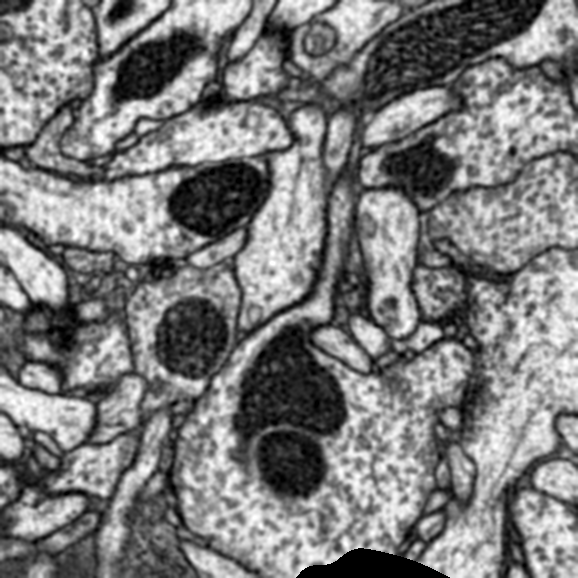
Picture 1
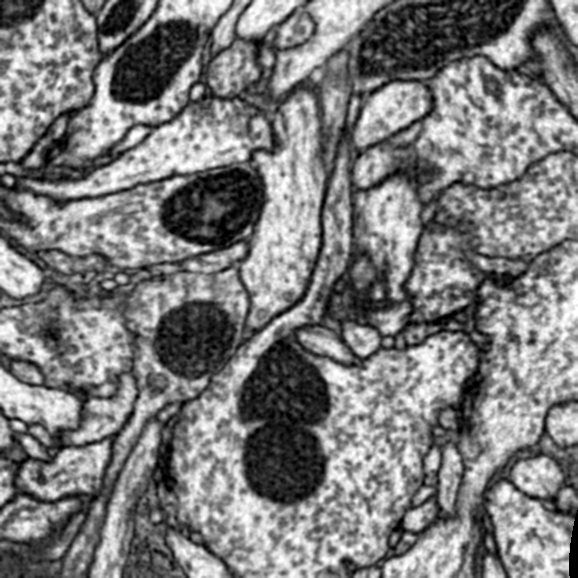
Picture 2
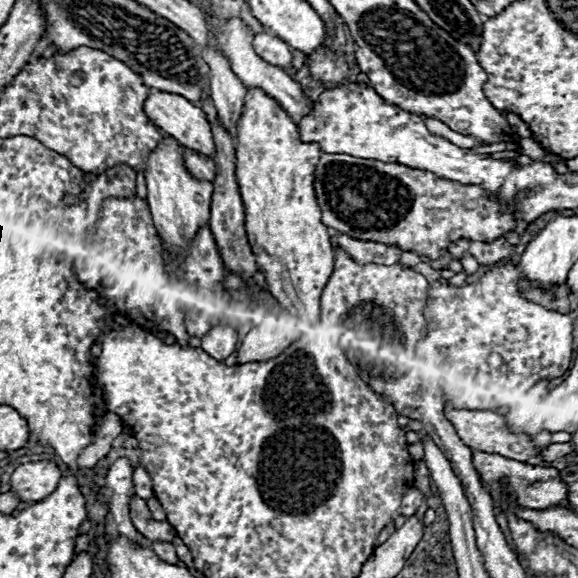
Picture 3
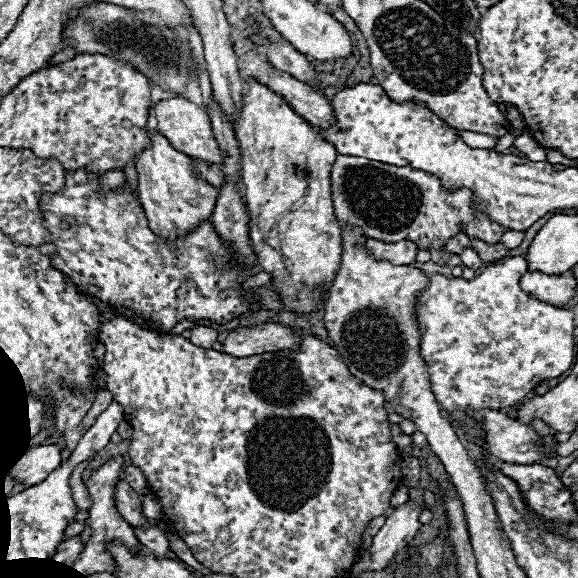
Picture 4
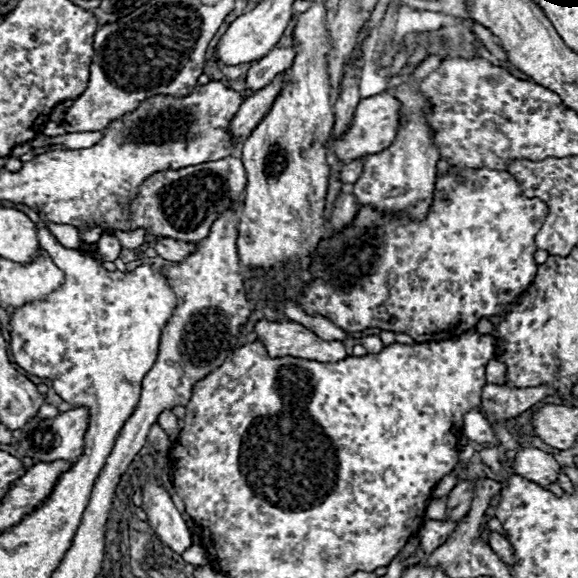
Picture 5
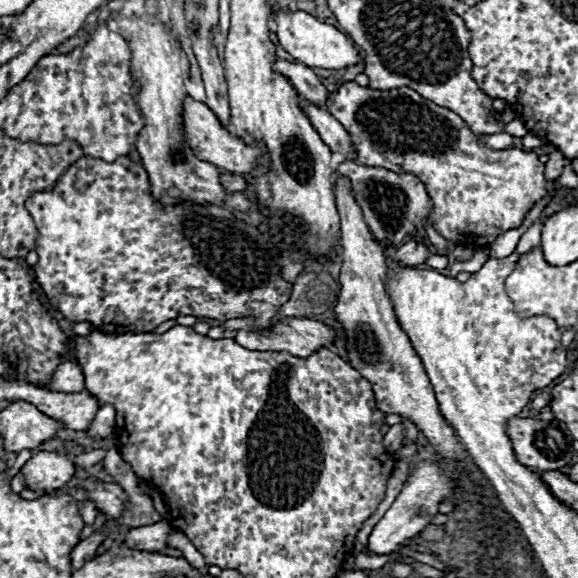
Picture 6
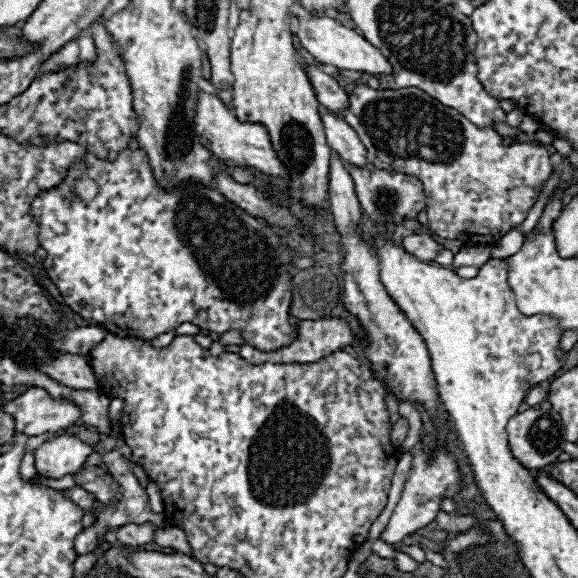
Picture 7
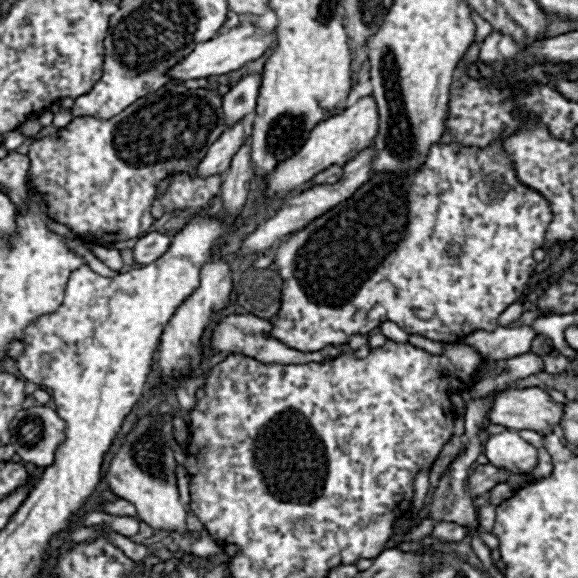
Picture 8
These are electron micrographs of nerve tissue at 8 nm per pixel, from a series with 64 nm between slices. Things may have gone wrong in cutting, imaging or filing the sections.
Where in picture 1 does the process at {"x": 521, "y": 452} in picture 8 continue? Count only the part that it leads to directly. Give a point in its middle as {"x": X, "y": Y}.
{"x": 559, "y": 479}

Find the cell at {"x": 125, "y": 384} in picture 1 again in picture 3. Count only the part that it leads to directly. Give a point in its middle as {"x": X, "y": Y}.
{"x": 484, "y": 430}

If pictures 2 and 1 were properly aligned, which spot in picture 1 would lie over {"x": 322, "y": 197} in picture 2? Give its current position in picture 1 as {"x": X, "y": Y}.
{"x": 324, "y": 191}

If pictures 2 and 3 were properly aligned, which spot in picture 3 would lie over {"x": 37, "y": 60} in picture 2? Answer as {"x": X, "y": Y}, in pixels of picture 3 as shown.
{"x": 552, "y": 67}

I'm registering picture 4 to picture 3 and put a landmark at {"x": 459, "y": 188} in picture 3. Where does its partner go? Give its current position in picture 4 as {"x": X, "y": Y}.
{"x": 463, "y": 189}

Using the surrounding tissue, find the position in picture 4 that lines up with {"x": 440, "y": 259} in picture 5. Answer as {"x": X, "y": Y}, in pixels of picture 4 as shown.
{"x": 139, "y": 256}

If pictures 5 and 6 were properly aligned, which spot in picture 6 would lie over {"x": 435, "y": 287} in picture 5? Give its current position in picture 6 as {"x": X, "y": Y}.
{"x": 142, "y": 283}

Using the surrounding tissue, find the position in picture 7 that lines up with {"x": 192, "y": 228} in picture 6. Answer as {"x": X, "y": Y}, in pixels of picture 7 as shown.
{"x": 191, "y": 224}

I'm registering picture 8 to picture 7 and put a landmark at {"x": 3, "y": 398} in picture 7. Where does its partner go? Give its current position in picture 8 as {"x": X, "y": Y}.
{"x": 574, "y": 398}

